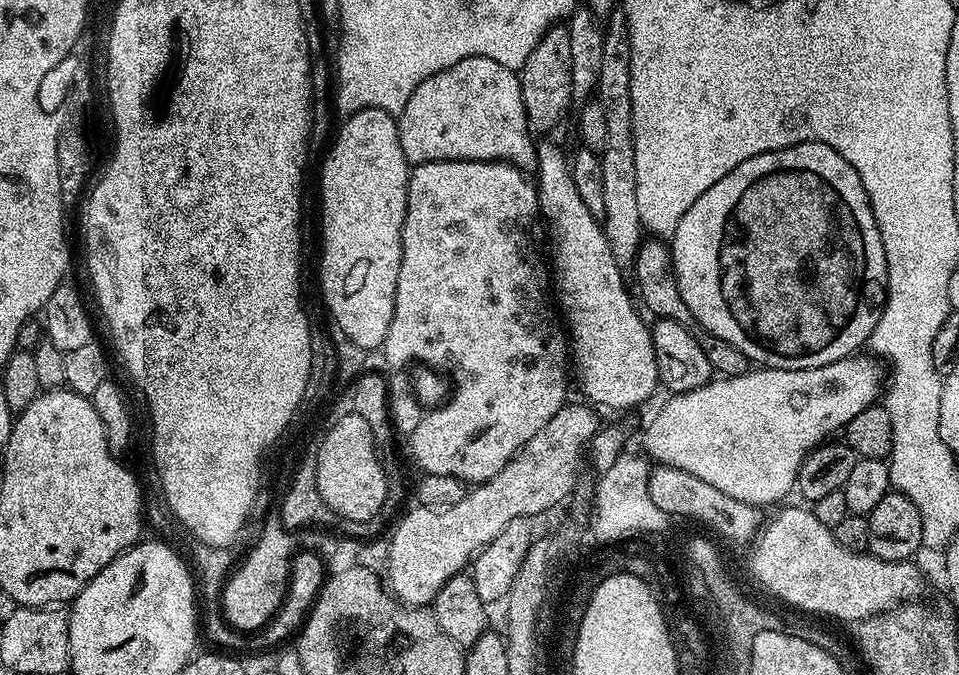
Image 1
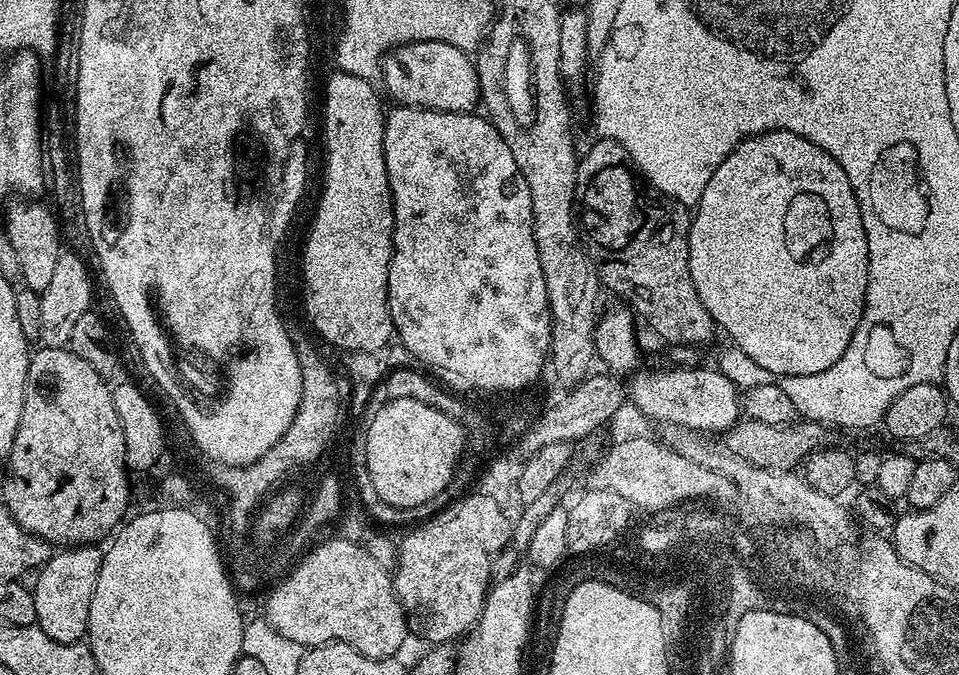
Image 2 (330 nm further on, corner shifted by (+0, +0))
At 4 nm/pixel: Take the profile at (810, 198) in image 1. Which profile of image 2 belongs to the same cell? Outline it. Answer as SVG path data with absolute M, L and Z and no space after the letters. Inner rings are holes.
M764 132L760 136L751 136L743 140L728 157L714 170L706 190L702 190L700 203L695 205L692 216L692 229L688 232L688 261L690 262L690 278L694 278L694 290L698 290L698 298L710 310L716 319L716 327L721 333L729 336L731 343L742 350L742 354L750 354L758 366L770 370L775 376L809 376L822 374L822 370L830 370L838 358L850 346L850 338L854 338L854 330L858 330L858 322L864 313L866 302L866 282L868 281L868 243L866 242L866 217L860 212L860 203L850 186L850 178L846 178L846 170L826 154L814 142L802 138L793 132Z

